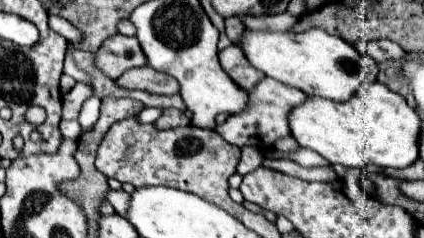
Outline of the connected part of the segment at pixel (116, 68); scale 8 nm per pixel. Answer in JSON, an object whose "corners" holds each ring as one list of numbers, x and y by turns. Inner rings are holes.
{"corners":[[114,35,114,37,108,37,98,49,96,65,108,77,118,79,124,71,132,67,144,67,146,59,144,59,144,53,140,51,140,43,136,37]]}

